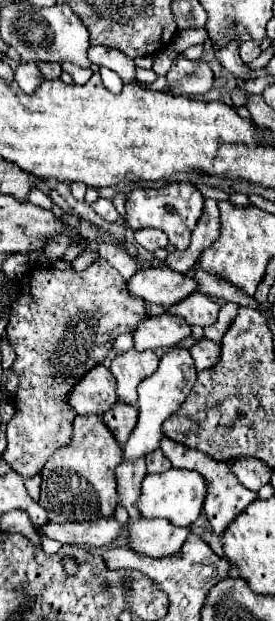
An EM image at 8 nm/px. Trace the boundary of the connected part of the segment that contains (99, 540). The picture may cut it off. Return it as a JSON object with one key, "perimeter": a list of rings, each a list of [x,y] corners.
{"perimeter":[[[114,517],[108,519],[96,519],[96,521],[86,521],[86,523],[44,523],[40,527],[40,533],[56,539],[60,543],[70,543],[70,545],[90,545],[90,547],[102,547],[110,545],[118,531],[120,523]]]}

